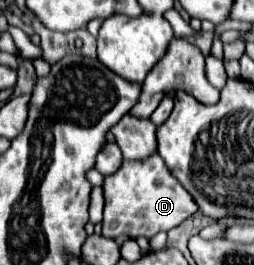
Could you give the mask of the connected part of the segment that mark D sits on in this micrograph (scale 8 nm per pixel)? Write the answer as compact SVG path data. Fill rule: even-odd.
M155 152L149 160L123 160L119 170L107 174L103 180L105 214L103 214L103 236L147 236L153 238L159 232L167 232L179 226L185 218L197 212L197 204L191 194L171 176L165 162Z

